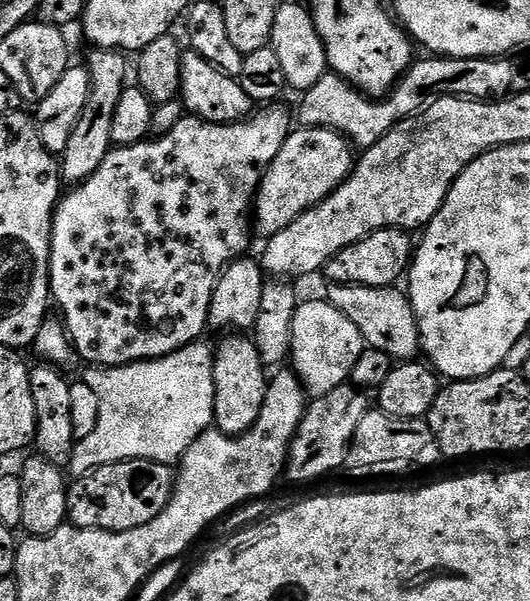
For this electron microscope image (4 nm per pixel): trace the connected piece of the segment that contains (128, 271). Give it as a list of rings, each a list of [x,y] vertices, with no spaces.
[[[271,103],[263,109],[256,112],[254,115],[241,120],[235,121],[231,125],[215,125],[212,121],[201,121],[197,117],[190,115],[184,116],[183,120],[177,123],[177,127],[173,127],[173,131],[169,131],[164,137],[157,137],[154,139],[148,139],[138,145],[124,145],[122,147],[112,148],[111,154],[105,159],[105,163],[101,163],[101,167],[97,167],[97,171],[93,171],[93,175],[82,185],[74,186],[70,190],[71,194],[64,196],[59,202],[59,206],[55,208],[55,218],[53,219],[53,227],[51,228],[51,295],[50,300],[60,309],[58,312],[61,314],[61,320],[64,325],[67,326],[67,334],[71,340],[72,350],[83,361],[88,361],[86,364],[91,367],[110,367],[112,365],[131,365],[135,361],[152,361],[155,357],[164,357],[169,355],[173,351],[177,351],[181,347],[191,345],[193,342],[200,340],[204,336],[203,332],[208,332],[209,326],[207,324],[207,312],[209,311],[209,303],[211,302],[211,296],[213,291],[217,287],[219,277],[223,274],[224,269],[227,266],[233,264],[233,262],[239,260],[248,252],[247,244],[250,243],[251,237],[253,238],[252,230],[249,228],[249,210],[252,208],[255,200],[255,193],[259,189],[259,184],[263,182],[263,175],[266,173],[267,168],[273,163],[273,159],[281,151],[281,147],[285,143],[285,139],[293,131],[293,117],[286,113],[282,109],[282,104]]]

